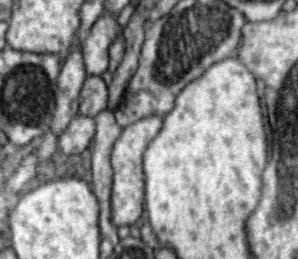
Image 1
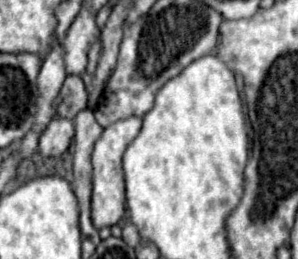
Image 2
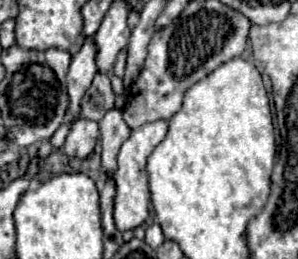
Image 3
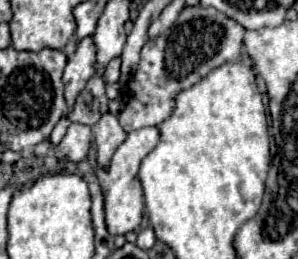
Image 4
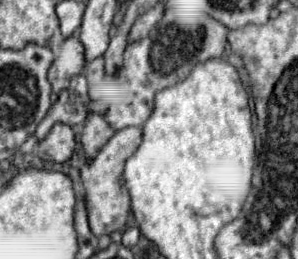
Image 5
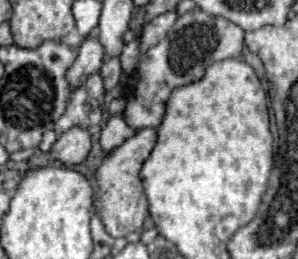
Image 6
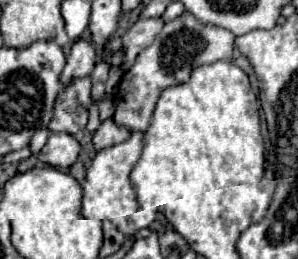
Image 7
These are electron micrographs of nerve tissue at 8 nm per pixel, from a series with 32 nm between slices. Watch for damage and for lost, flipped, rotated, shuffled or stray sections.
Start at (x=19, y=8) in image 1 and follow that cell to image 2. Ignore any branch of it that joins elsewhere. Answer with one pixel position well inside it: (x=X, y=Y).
(x=22, y=17)

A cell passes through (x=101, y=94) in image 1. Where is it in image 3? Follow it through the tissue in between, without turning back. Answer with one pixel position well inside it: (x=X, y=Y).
(x=99, y=99)

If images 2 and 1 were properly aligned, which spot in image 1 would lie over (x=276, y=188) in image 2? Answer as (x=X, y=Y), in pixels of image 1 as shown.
(x=296, y=191)

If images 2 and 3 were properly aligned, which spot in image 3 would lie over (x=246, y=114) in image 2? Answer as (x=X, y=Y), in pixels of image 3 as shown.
(x=273, y=120)

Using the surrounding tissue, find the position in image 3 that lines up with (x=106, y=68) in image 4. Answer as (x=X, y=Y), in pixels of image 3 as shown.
(x=112, y=64)

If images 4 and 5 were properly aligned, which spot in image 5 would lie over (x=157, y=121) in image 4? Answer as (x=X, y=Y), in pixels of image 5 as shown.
(x=141, y=120)

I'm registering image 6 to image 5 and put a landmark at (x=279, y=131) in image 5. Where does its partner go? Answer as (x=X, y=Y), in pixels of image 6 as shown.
(x=295, y=132)

